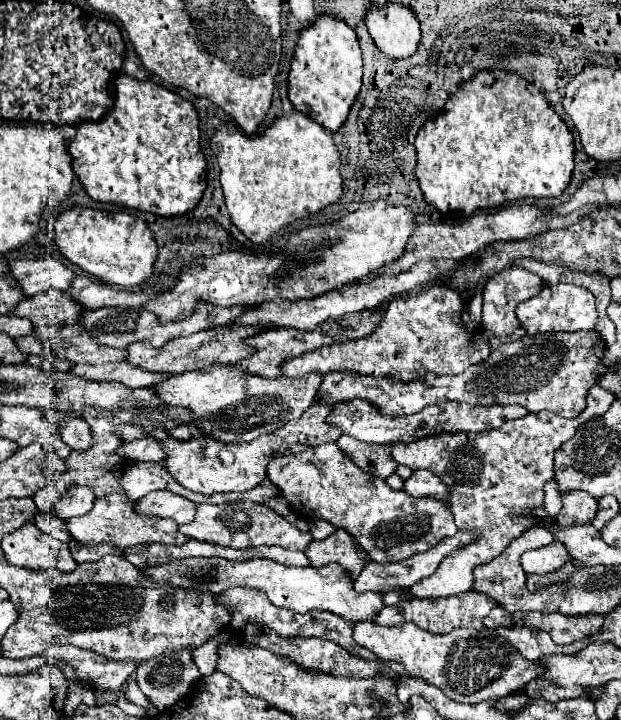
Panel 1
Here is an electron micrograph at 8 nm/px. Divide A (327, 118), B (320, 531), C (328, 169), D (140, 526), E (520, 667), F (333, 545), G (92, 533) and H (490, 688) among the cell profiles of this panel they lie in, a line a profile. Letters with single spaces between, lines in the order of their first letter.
A
B
C
D G
E H
F

